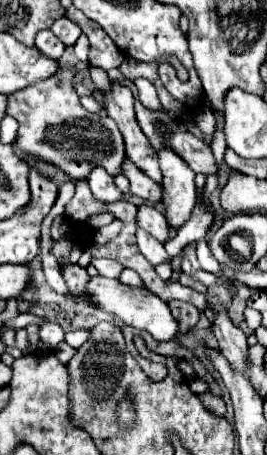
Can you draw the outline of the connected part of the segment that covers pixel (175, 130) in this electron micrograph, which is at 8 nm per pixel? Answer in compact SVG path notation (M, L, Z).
M130 87L134 93L134 109L136 119L148 141L156 151L160 149L172 149L176 151L188 167L192 167L196 173L216 173L214 157L208 145L204 145L198 137L194 137L190 131L182 131L180 121L172 119L166 111L152 111L146 109L138 99L138 89Z

